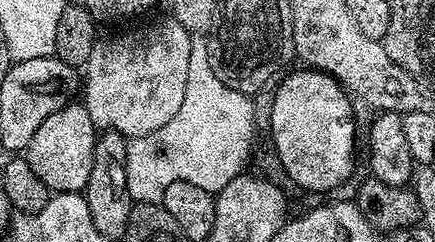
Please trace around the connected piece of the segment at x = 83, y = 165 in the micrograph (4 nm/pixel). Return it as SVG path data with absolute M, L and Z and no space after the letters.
M70 103L55 111L55 115L43 119L39 131L31 135L31 143L23 156L31 163L31 171L43 179L50 194L81 193L87 187L87 179L91 179L91 163L95 159L98 136L99 130L91 121L87 107L83 103Z

